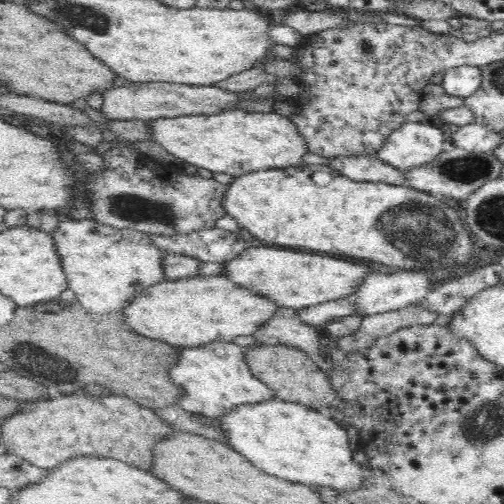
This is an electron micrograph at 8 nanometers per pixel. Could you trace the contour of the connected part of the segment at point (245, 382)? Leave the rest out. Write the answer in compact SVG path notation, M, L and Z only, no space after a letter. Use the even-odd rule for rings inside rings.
M220 341L204 345L203 347L182 349L183 358L178 366L171 368L171 372L174 373L175 380L179 381L187 389L187 395L184 395L183 399L179 402L186 412L221 422L222 419L226 419L228 415L231 415L231 412L278 399L276 392L272 388L264 384L264 381L255 377L251 364L247 361L247 349L244 346Z

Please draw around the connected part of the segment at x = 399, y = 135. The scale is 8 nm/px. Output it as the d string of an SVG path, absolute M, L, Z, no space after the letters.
M428 121L406 122L392 132L377 156L406 173L428 168L448 146L449 137Z

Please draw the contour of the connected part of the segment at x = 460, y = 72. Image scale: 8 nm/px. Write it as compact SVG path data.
M462 64L443 73L445 77L441 86L445 92L462 98L468 98L478 92L484 80L482 65Z

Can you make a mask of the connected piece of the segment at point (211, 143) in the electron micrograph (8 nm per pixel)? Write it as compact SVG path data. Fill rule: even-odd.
M238 110L212 116L156 119L153 129L153 140L159 142L170 154L174 154L194 167L206 169L211 173L229 174L233 178L260 170L303 167L304 156L311 152L311 145L308 144L307 136L303 136L302 128L299 128L291 117L283 116L275 111L262 113Z

